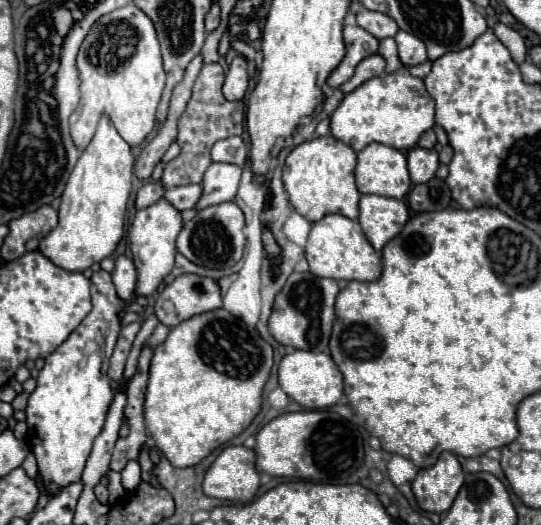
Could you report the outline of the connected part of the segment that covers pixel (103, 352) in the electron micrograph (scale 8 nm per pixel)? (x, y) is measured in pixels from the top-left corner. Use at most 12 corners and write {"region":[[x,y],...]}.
{"region":[[111,274],[92,312],[46,356],[28,398],[48,496],[80,480],[114,398],[120,332]]}

